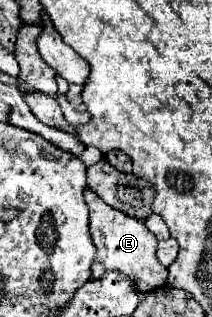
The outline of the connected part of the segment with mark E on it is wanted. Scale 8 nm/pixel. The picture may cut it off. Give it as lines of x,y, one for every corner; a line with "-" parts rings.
84,190
86,204
90,208
90,236
96,246
96,258
92,264
94,278
100,278
106,270
116,270
138,282
142,292
152,292
166,284
168,270
156,258
156,236
144,226
144,222
126,216
120,210
104,204
92,190

